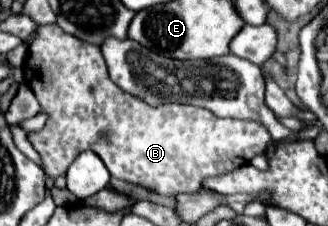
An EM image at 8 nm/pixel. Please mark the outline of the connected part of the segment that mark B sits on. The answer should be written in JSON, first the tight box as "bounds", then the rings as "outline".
{"bounds":[25,24,271,194],"outline":[[[57,24],[41,26],[37,30],[35,42],[31,42],[25,64],[25,82],[33,90],[35,98],[41,104],[41,112],[47,114],[47,124],[39,132],[27,132],[29,142],[39,152],[43,170],[51,178],[59,178],[67,172],[69,164],[77,158],[77,154],[91,150],[95,152],[111,176],[137,184],[153,194],[179,194],[179,192],[197,192],[203,188],[203,180],[211,176],[221,176],[239,166],[251,162],[253,156],[265,154],[271,144],[271,134],[265,126],[253,120],[237,120],[237,118],[219,118],[205,108],[187,106],[187,104],[165,104],[159,108],[151,108],[139,98],[125,94],[119,86],[115,86],[107,76],[107,66],[101,56],[101,48],[87,44],[71,34],[63,32]]]}

